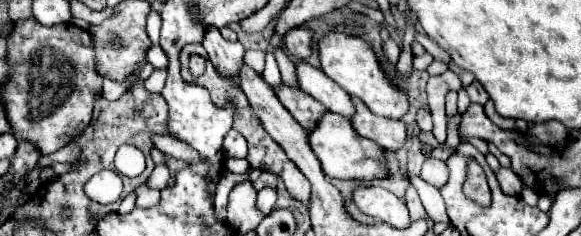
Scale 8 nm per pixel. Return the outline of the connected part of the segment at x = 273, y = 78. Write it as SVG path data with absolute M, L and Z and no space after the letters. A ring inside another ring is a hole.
M266 51L266 67L264 67L264 73L262 75L264 75L264 79L266 79L266 83L270 87L276 87L276 85L282 83L280 71L278 71L278 65L276 65L276 59L274 59L274 55L270 51Z

